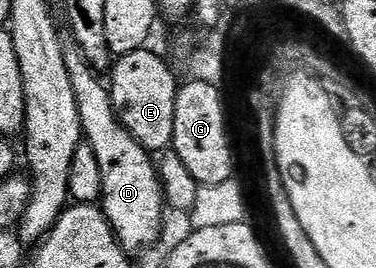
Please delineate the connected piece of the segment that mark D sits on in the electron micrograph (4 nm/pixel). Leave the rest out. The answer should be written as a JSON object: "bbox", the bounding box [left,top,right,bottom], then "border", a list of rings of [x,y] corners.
{"bbox":[63,48,161,250],"border":[[[79,48],[64,49],[63,55],[73,80],[86,143],[97,152],[103,172],[101,209],[110,219],[124,250],[143,250],[161,238],[155,230],[155,181],[161,177],[160,171],[155,170],[155,162],[151,159],[154,157],[149,151],[123,127],[111,103],[111,91],[99,79],[102,78],[100,71],[91,65],[87,55]]]}

